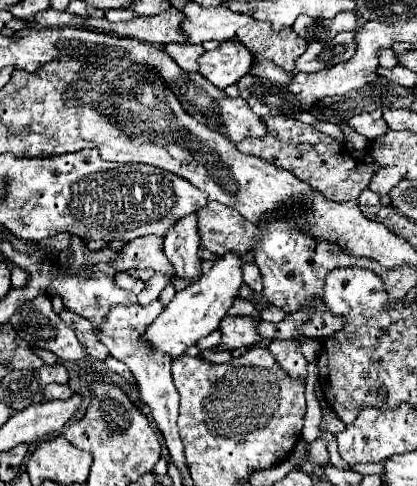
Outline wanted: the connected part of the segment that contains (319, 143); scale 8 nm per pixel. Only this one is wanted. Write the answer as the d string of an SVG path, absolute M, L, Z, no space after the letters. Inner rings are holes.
M265 115L265 117L261 117L261 121L267 127L267 135L265 137L245 137L243 141L237 143L237 149L241 149L243 153L253 153L257 157L263 157L265 161L291 171L293 175L297 175L297 177L301 177L301 181L313 185L313 189L321 191L331 201L357 199L359 193L369 185L371 177L377 171L377 165L365 165L361 161L355 161L339 141L335 141L333 137L329 137L325 133L315 131L311 125L289 119L285 115L277 115L277 117ZM301 141L311 143L313 153L299 151L297 145Z

